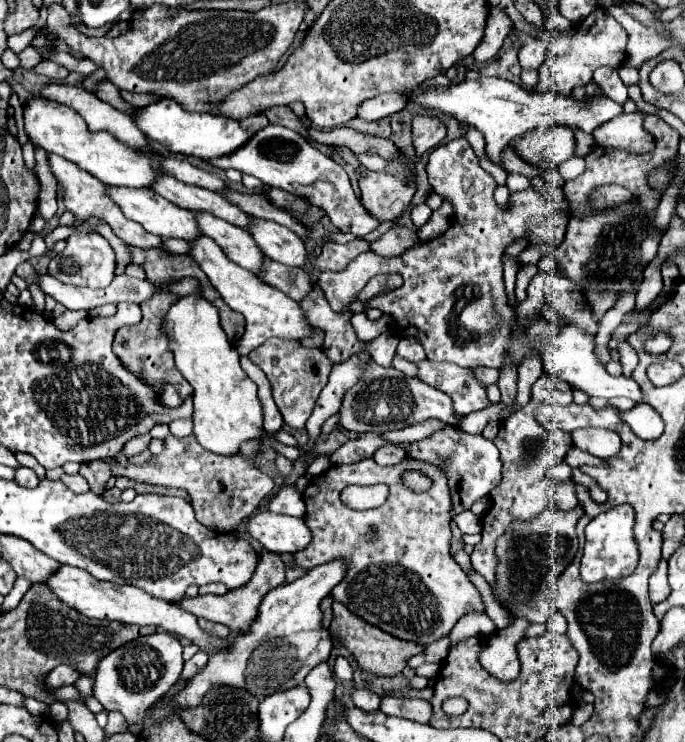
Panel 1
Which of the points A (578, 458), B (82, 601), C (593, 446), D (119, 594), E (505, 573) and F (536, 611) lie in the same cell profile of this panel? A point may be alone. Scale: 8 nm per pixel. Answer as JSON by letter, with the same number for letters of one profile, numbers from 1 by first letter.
{"A":1,"B":2,"C":3,"D":2,"E":4,"F":4}

